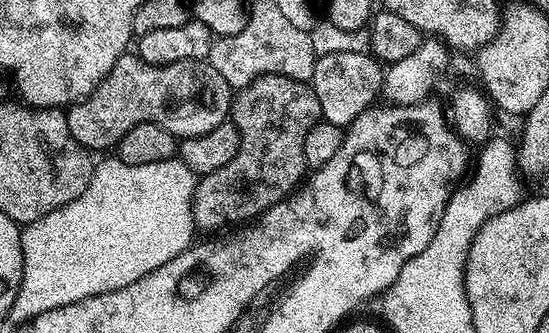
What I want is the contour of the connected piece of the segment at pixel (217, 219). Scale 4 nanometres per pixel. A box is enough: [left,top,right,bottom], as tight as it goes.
[192,74,321,230]

